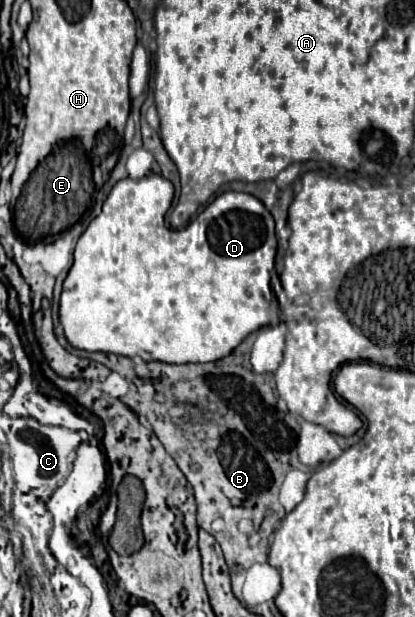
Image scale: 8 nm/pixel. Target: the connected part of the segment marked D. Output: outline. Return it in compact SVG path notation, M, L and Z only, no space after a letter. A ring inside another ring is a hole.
M151 174L141 180L119 180L111 194L107 196L103 204L103 212L91 220L87 230L81 234L77 248L75 248L75 262L63 282L63 292L61 292L61 308L59 308L59 318L61 326L65 330L65 336L71 346L87 350L87 352L109 352L109 354L119 354L119 356L141 356L145 362L149 360L159 360L159 362L173 362L173 364L187 364L187 362L213 362L223 356L227 356L247 334L263 328L263 326L275 326L279 322L278 314L269 314L271 304L276 299L269 285L271 272L274 270L275 257L277 252L277 236L275 236L275 222L271 212L263 206L263 202L251 194L245 192L223 192L219 194L209 206L202 210L191 224L183 230L167 228L165 226L165 212L169 210L173 200L173 184L163 178L161 174Z

